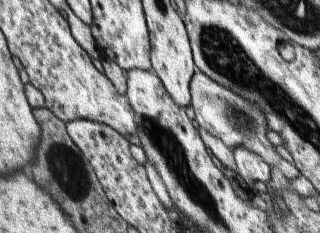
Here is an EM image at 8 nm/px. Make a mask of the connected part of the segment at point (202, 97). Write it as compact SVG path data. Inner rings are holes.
M197 68L190 82L190 93L192 96L190 104L196 117L195 124L198 127L220 138L229 148L247 147L256 155L264 158L271 168L280 168L290 181L299 178L301 175L299 169L277 154L275 146L267 139L268 124L258 106L252 105L248 100L211 80Z

